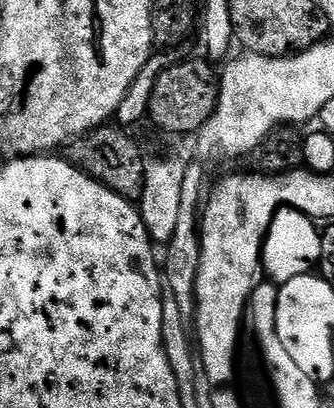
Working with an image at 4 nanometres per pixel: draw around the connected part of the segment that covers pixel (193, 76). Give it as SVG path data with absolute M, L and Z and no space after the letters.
M178 60L163 70L151 91L148 120L153 120L165 133L196 134L217 109L219 73L205 61Z

